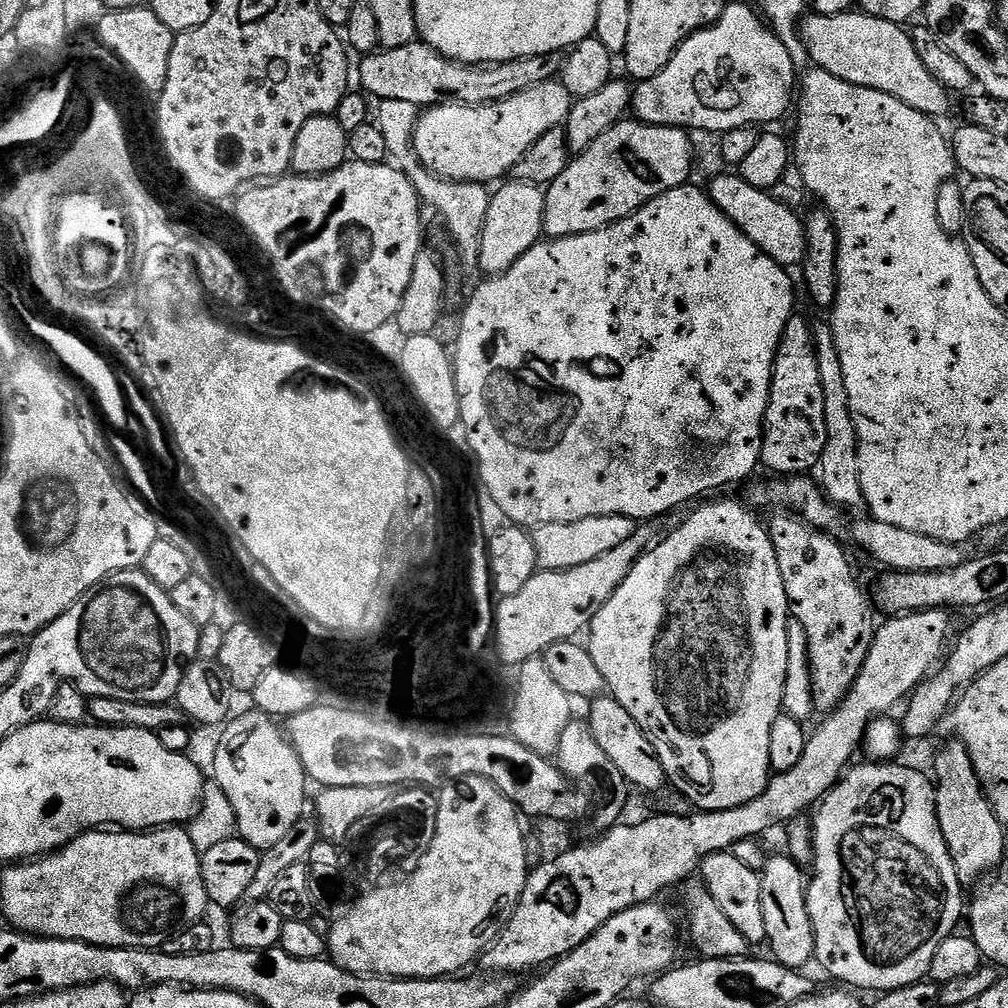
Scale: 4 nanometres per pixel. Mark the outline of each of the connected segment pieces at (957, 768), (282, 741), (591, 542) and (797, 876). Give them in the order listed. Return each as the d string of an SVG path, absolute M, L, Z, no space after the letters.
M952 738L949 744L936 756L936 817L938 826L946 838L954 870L961 885L968 886L975 880L992 872L1004 860L1005 825L992 809L992 802L984 794L974 762L968 753L968 747L962 741Z
M251 711L245 716L238 717L236 721L233 719L223 729L225 732L220 736L216 757L212 760L212 772L216 775L215 787L222 789L226 798L230 798L230 806L234 806L239 839L245 840L258 850L263 850L274 846L274 842L282 839L290 831L290 826L294 826L294 822L298 822L305 815L304 803L308 800L310 781L304 769L304 763L298 758L295 748L288 741L281 725L279 728L276 725L279 723L265 712Z
M599 516L582 518L582 522L540 524L531 529L537 569L545 572L571 570L573 566L594 562L594 558L614 550L614 546L622 546L622 542L626 542L626 538L630 538L630 534L634 534L637 527L637 521L631 520L628 516Z
M772 854L769 855L764 871L760 873L760 881L762 882L762 918L766 921L767 947L772 947L771 959L787 968L807 969L807 964L811 965L816 955L816 943L814 942L814 926L810 922L808 913L805 871L790 855L775 856Z

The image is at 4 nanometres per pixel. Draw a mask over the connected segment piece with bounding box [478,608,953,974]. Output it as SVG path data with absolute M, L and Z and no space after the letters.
M931 608L928 612L910 612L885 619L885 624L881 623L877 627L876 637L872 639L872 645L866 654L866 662L844 701L827 713L823 717L824 721L816 729L811 729L806 750L798 766L794 766L794 770L775 773L774 778L769 779L766 790L758 794L758 798L742 806L734 806L730 810L696 810L691 813L693 816L652 816L649 820L638 821L637 824L621 822L615 828L607 829L601 835L604 836L601 840L596 840L593 844L584 844L581 848L572 846L560 855L545 859L546 862L541 868L533 867L529 871L528 881L522 890L518 906L508 919L508 924L496 937L496 941L482 953L478 964L481 964L488 974L512 974L508 972L524 972L527 968L543 969L555 961L563 960L578 946L582 946L582 942L596 935L603 924L610 922L610 918L625 912L628 908L655 901L659 892L674 887L684 879L687 881L687 876L691 872L693 875L699 869L700 861L705 856L729 851L743 840L763 837L763 832L768 832L779 824L788 826L803 817L807 808L815 809L829 790L840 783L849 771L850 765L857 759L856 751L861 751L868 724L877 717L891 713L891 708L900 699L901 703L911 696L912 691L928 679L934 666L941 663L953 635L952 620L948 616L951 615L947 611Z

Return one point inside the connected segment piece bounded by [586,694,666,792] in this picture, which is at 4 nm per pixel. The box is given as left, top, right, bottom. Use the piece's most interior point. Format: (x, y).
(621, 738)

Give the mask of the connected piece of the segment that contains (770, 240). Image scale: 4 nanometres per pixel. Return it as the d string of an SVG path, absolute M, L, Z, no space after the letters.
M739 174L714 177L709 184L706 184L706 191L708 197L714 202L714 206L718 206L718 210L722 210L722 214L726 214L726 218L730 218L730 222L734 222L734 226L738 226L738 230L742 230L742 234L746 234L746 238L750 238L750 242L758 246L758 250L777 260L783 268L792 270L795 269L795 264L796 267L803 265L804 257L808 255L804 220L796 217L799 215L793 209L782 206L782 202L774 199L765 189L750 186L750 182L746 182Z

